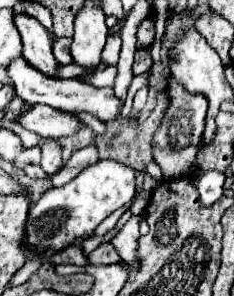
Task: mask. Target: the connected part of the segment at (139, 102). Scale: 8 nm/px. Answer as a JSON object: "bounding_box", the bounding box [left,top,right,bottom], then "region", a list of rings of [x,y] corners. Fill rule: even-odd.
{"bounding_box":[127,87,147,121],"region":[[[147,87],[145,89],[139,89],[137,93],[135,93],[135,99],[133,99],[133,109],[131,109],[131,115],[127,117],[127,121],[131,121],[131,119],[135,119],[137,115],[139,115],[139,111],[145,107],[145,103],[147,103]]]}

